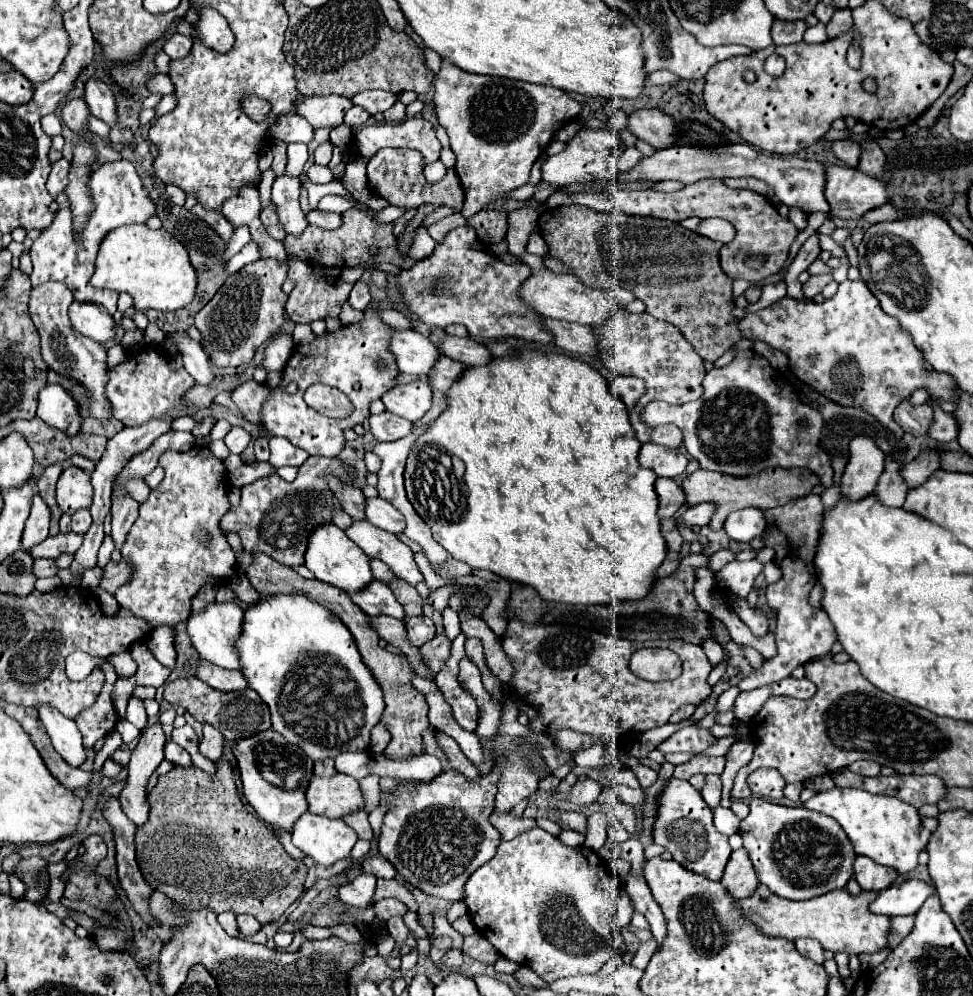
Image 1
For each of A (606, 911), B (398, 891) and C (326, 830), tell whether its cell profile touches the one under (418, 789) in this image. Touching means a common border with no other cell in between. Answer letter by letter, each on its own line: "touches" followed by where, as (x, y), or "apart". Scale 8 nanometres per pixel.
A: touches (477, 868)
B: touches (402, 880)
C: apart

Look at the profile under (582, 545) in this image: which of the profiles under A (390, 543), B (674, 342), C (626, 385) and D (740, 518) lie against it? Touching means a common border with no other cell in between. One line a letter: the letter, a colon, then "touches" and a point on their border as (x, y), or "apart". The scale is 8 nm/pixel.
A: apart
B: touches (633, 429)
C: touches (618, 398)
D: apart

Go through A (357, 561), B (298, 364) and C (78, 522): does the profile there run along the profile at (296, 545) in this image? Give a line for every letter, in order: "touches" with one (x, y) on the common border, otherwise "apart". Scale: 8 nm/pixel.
A: touches (308, 535)
B: touches (323, 456)
C: apart

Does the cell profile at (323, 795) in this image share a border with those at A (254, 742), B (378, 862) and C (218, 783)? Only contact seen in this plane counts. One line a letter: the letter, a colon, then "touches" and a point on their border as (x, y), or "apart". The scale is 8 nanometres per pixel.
A: touches (305, 790)
B: apart
C: apart

